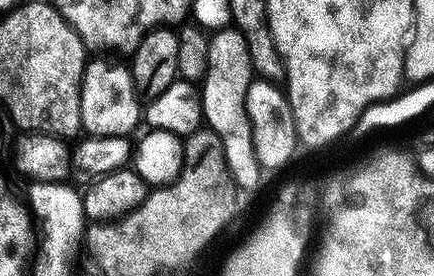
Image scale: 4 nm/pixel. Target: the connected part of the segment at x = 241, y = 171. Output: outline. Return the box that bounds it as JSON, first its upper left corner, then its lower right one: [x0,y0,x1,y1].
[201,25,264,191]

